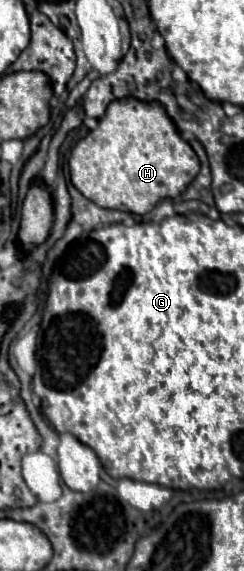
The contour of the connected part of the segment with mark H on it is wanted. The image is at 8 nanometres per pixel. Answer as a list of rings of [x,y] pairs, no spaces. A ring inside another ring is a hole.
[[[120,98],[106,108],[98,128],[76,142],[68,166],[72,184],[98,206],[146,214],[160,200],[182,194],[196,178],[200,160],[160,102]]]

